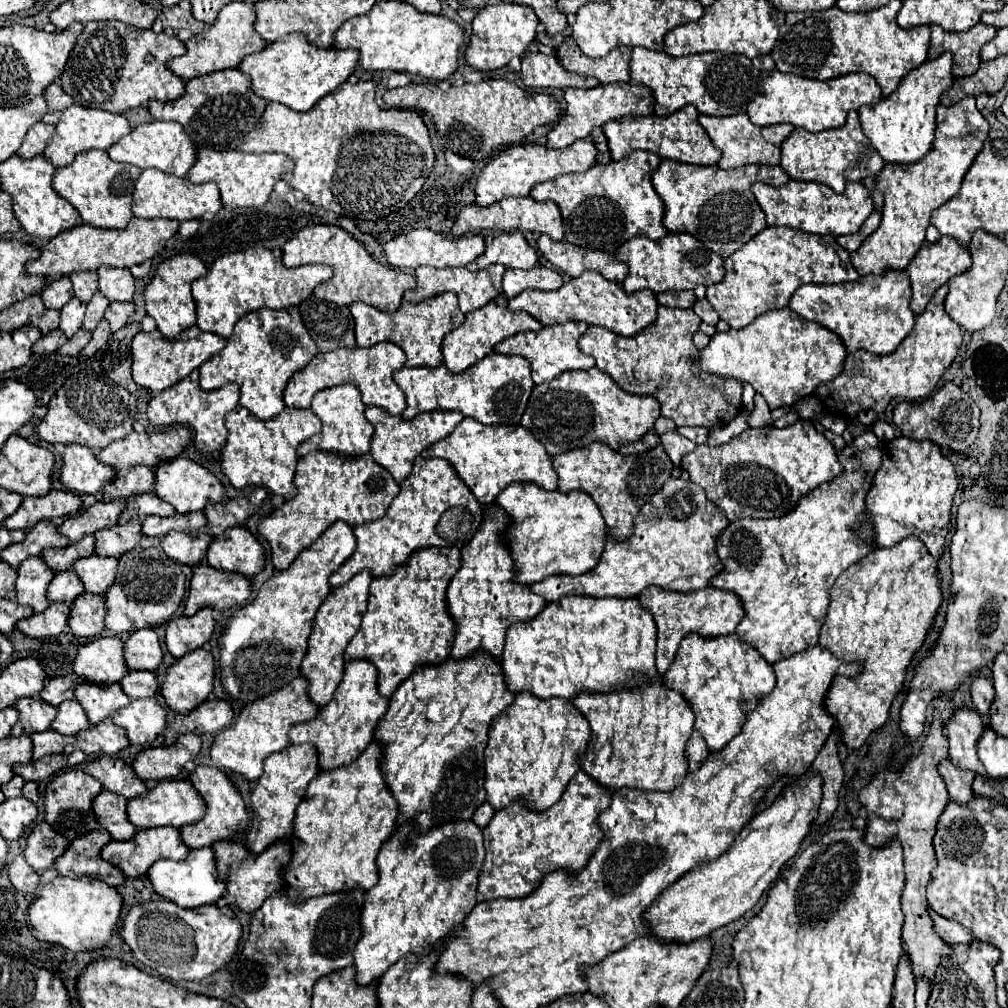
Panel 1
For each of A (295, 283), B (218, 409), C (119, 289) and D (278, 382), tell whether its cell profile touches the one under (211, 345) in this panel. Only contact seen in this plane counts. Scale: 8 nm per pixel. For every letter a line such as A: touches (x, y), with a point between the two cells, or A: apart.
A: touches (210, 331)
B: touches (177, 382)
C: apart
D: touches (215, 354)

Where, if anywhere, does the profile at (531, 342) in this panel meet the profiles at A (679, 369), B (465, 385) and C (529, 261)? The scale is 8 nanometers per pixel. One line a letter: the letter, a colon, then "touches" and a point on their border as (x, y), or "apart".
A: touches (582, 351)
B: touches (521, 357)
C: apart

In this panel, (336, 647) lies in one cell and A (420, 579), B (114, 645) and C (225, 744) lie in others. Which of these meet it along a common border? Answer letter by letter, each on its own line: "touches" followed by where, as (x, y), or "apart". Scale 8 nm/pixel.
A: touches (360, 623)
B: apart
C: touches (306, 692)

